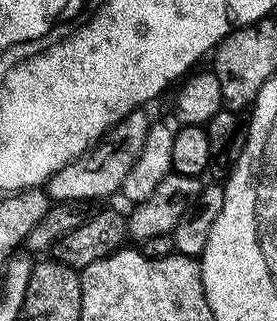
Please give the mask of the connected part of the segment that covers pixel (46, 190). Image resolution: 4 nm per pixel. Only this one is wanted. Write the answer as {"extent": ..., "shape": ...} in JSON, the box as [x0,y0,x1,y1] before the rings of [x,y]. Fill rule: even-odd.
{"extent":[40,111,148,203],"shape":[[[133,111],[120,117],[115,123],[110,124],[105,134],[89,149],[67,156],[59,162],[40,181],[42,198],[50,203],[59,203],[69,199],[86,199],[91,197],[90,195],[102,195],[113,187],[117,188],[122,182],[129,163],[145,141],[148,120],[146,121],[144,116],[142,111]]]}

